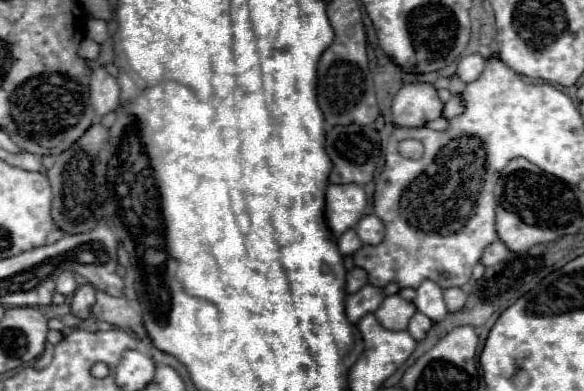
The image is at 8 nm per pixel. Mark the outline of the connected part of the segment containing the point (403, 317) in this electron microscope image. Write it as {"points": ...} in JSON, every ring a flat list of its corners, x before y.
{"points":[[389,295,381,303,381,307,377,309,375,317,381,321,381,325,385,329,405,331,407,329,407,323,409,323,409,319,413,317,415,311,417,309,415,309,413,301,407,301,401,295]]}

